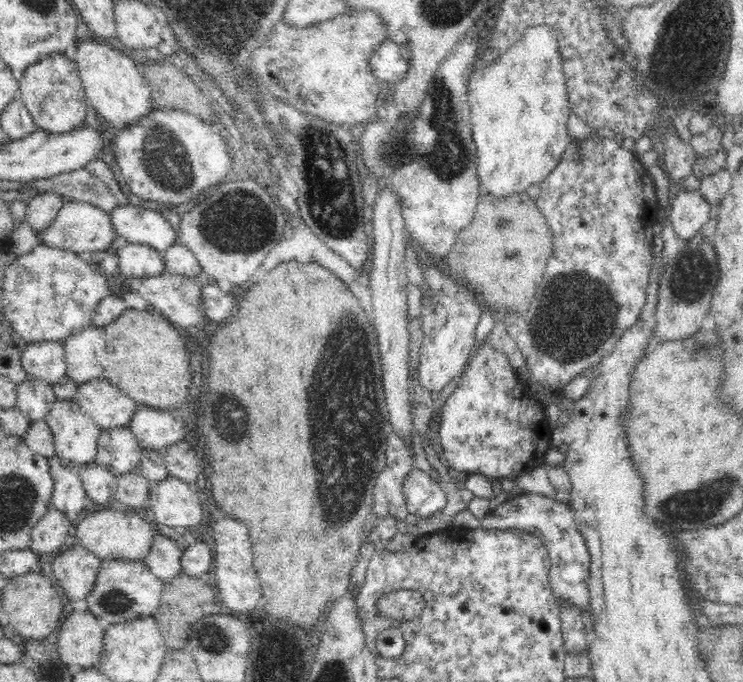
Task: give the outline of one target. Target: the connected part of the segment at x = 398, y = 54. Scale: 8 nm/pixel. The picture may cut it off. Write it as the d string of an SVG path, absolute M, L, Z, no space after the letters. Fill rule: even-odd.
M388 39L374 51L369 65L376 78L389 88L409 71L410 50L405 44L396 44Z

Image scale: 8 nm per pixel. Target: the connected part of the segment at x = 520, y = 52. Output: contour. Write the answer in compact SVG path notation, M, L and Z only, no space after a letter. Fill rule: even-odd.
M543 24L528 27L514 46L490 58L489 66L471 72L467 99L471 109L469 117L477 152L475 162L480 190L498 198L525 192L530 184L539 185L556 168L572 141L567 130L571 111L557 32L552 27Z

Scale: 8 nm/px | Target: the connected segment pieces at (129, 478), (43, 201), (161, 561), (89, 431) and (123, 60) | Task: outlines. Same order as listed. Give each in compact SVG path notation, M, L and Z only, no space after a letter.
M138 470L121 474L117 477L117 489L113 499L122 502L129 509L140 511L149 494L152 483Z
M55 192L36 193L27 202L25 219L34 231L43 231L52 224L58 211L65 205L65 199L61 194Z
M156 531L150 550L143 560L164 583L181 572L182 548L174 540Z
M57 398L44 419L52 431L56 455L78 466L95 461L102 428L77 402Z
M82 38L76 42L74 61L77 64L80 80L85 90L87 103L94 107L96 113L116 130L122 131L128 124L144 118L154 110L150 83L136 66L135 58L110 46L97 38Z

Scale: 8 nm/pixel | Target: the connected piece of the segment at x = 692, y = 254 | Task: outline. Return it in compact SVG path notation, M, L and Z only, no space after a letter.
M701 233L686 240L684 248L674 260L666 264L659 280L654 338L659 342L691 338L701 330L702 322L710 314L714 284L718 282L719 266L713 241L702 239Z

